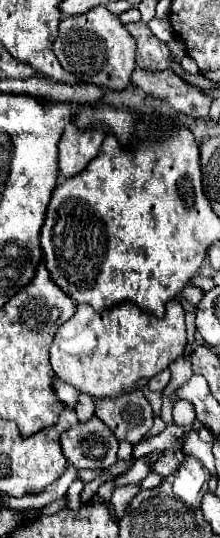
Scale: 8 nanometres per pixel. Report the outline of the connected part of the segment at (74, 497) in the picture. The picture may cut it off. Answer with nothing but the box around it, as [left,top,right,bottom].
[66,479,84,509]

